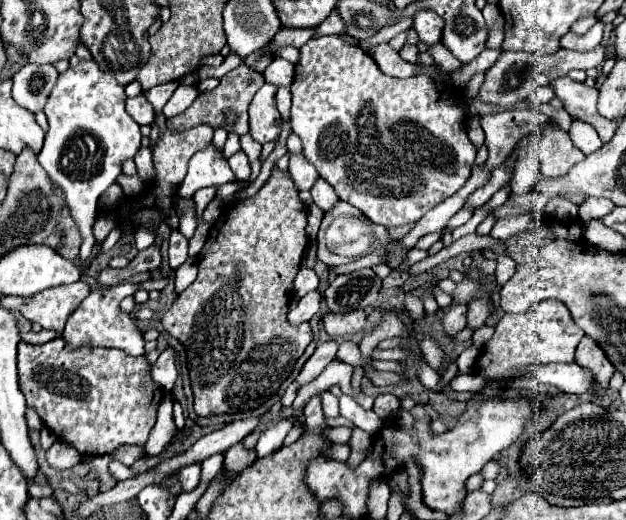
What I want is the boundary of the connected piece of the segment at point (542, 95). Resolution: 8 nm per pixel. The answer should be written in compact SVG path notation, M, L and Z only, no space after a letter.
M546 86L538 88L538 90L528 98L528 102L534 104L534 106L538 106L538 104L548 104L550 100L552 100L552 90L548 90Z

